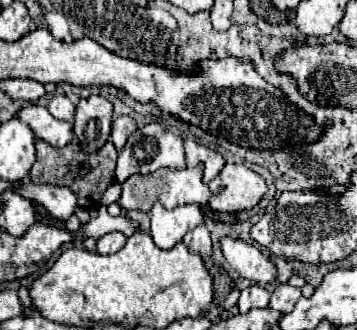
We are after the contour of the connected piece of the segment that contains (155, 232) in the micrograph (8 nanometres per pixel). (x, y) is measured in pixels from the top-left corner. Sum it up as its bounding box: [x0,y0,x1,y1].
[151,204,205,250]

